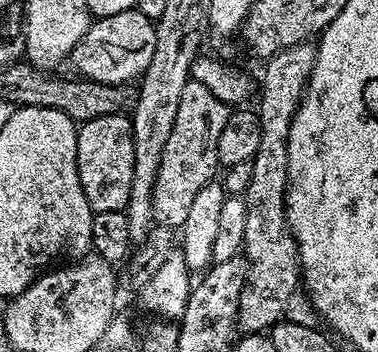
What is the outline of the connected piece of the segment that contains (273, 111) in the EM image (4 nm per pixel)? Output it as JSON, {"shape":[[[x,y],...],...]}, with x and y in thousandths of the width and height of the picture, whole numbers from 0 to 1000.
{"shape":[[[828,122],[786,125],[762,142],[741,142],[728,159],[701,173],[704,196],[688,222],[688,267],[677,315],[688,335],[688,426],[677,426],[667,455],[667,511],[646,548],[651,563],[651,636],[640,716],[656,753],[651,810],[635,835],[627,929],[651,949],[693,949],[725,929],[759,895],[770,847],[794,818],[794,753],[788,744],[788,690],[757,639],[757,520],[762,517],[762,369],[772,358],[772,335],[788,310],[788,293],[820,236],[820,213],[831,196]]]}

